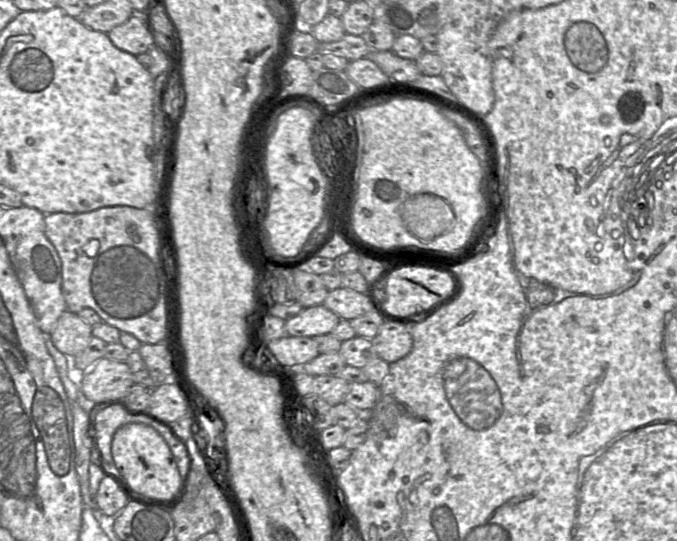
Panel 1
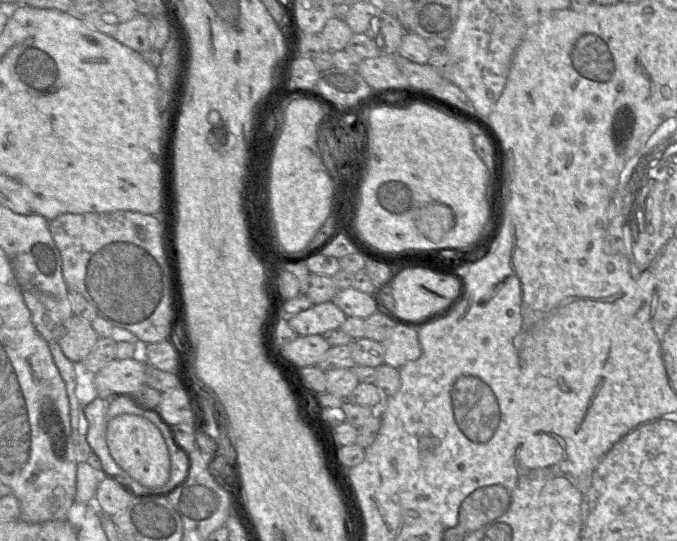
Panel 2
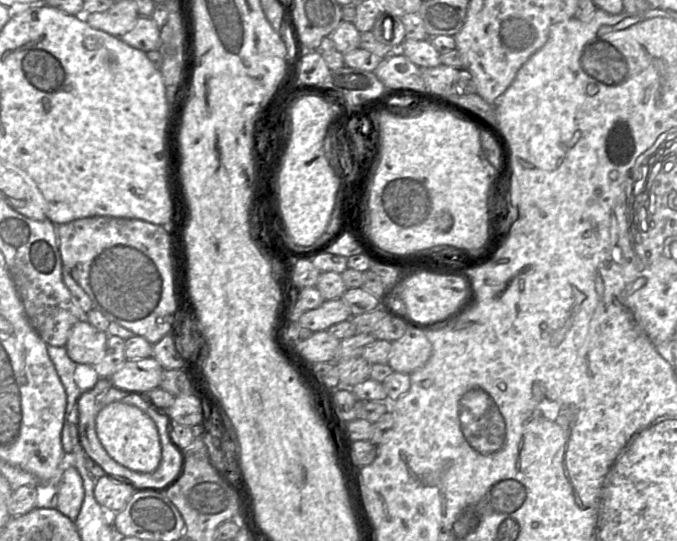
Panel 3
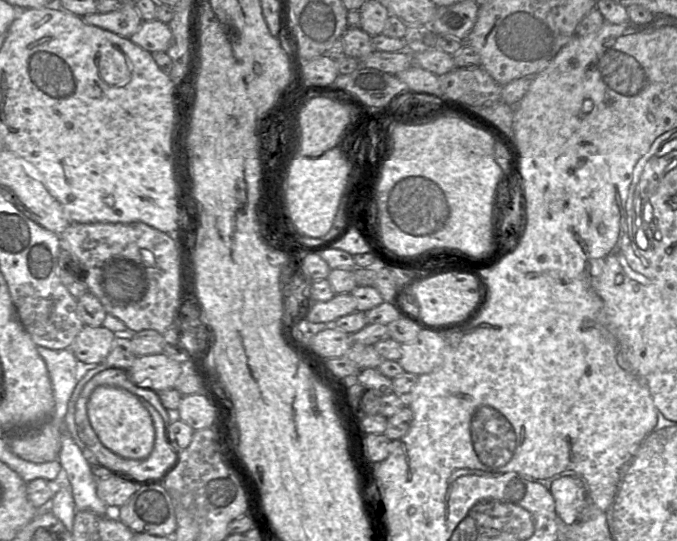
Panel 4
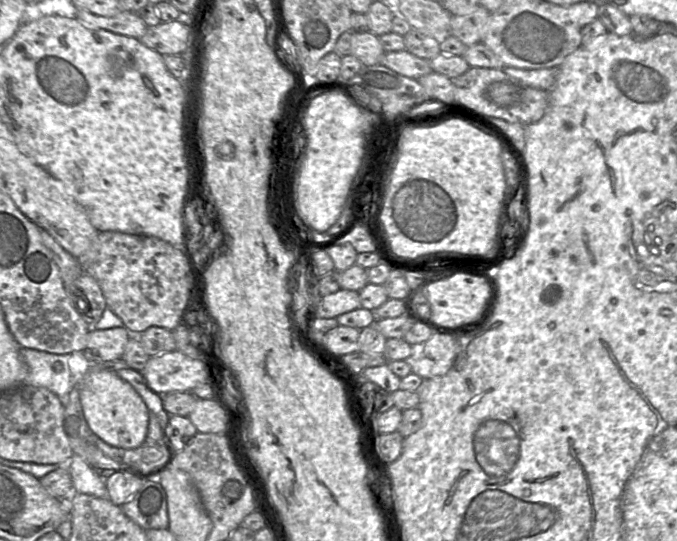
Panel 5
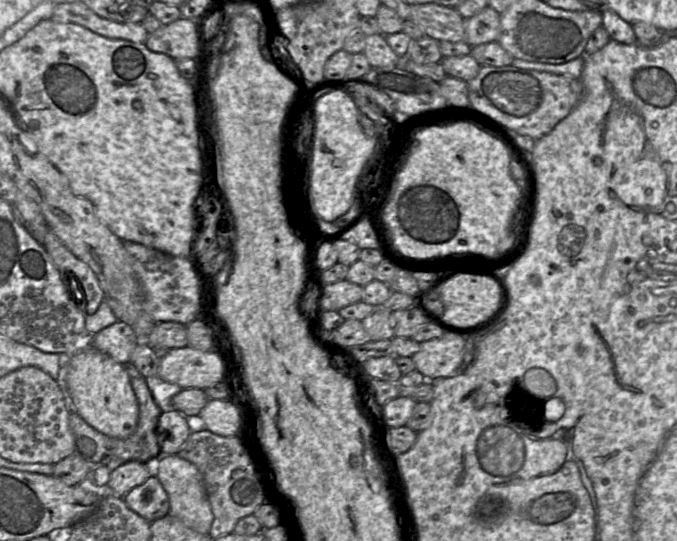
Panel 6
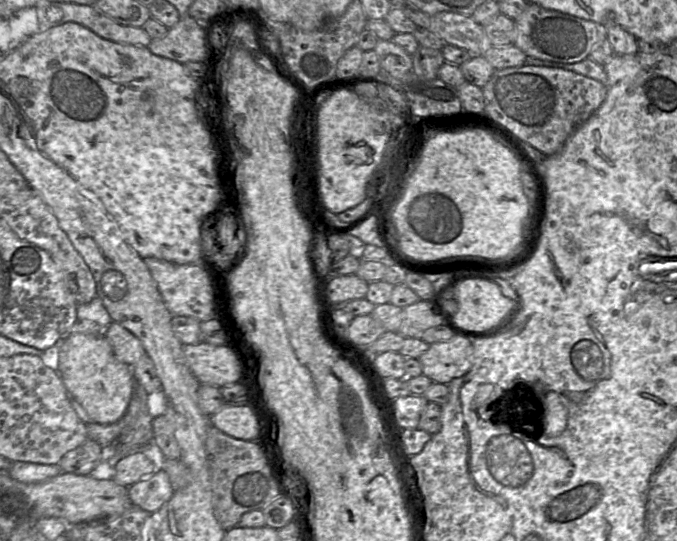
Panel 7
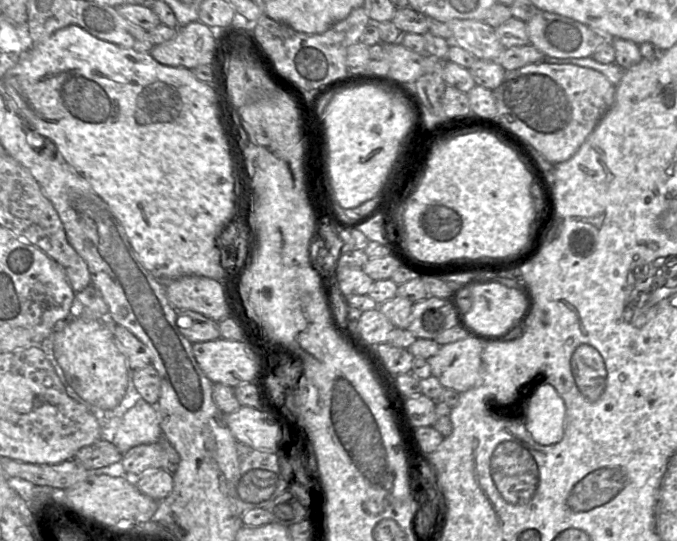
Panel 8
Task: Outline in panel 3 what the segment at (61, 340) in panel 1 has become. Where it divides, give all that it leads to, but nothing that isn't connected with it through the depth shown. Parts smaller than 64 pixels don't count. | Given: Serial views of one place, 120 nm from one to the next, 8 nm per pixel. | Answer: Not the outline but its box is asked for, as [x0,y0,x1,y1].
[65,319,108,365]

